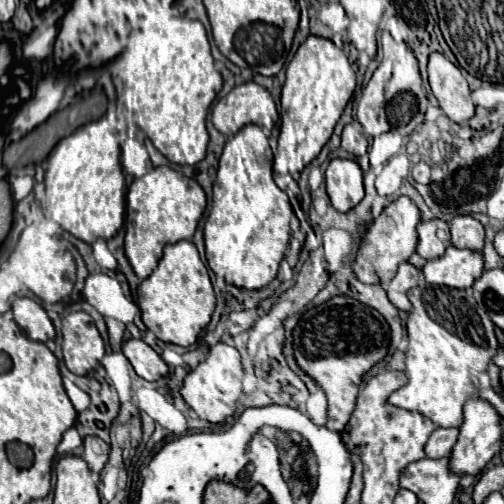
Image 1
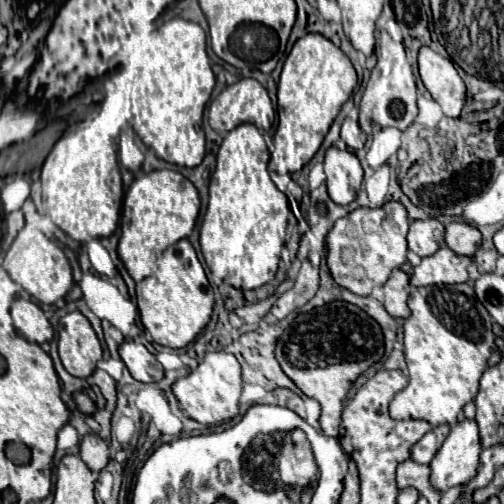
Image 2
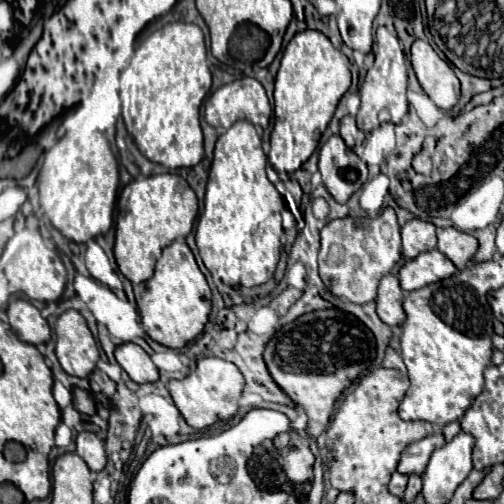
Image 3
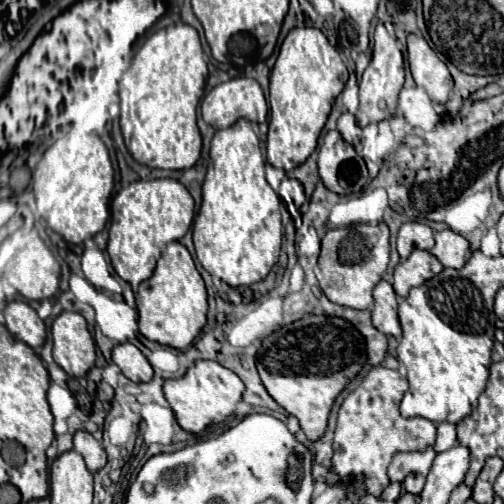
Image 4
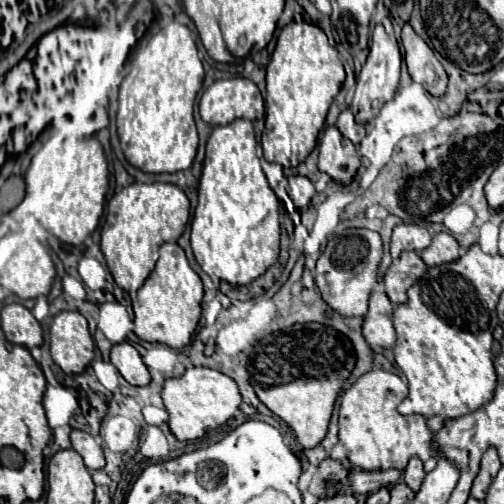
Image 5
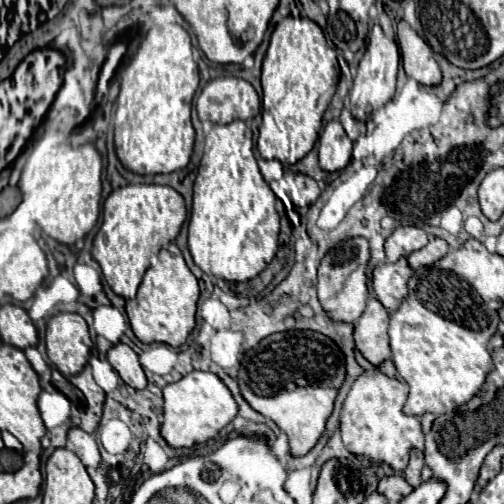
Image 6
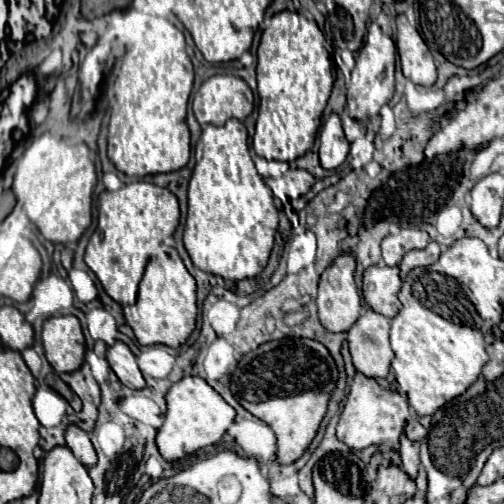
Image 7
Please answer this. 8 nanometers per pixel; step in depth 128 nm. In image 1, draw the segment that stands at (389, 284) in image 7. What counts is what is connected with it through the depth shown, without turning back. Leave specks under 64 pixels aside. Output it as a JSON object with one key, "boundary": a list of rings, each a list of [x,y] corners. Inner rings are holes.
{"boundary":[[[448,246],[446,254],[426,262],[422,272],[430,284],[466,290],[482,276],[484,256],[476,250],[460,250],[456,246]]]}

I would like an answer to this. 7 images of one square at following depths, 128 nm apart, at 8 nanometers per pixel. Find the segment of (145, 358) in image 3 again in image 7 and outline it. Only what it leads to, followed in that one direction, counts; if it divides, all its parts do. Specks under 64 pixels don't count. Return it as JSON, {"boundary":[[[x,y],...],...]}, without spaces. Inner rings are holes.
{"boundary":[[[116,342],[114,346],[108,348],[106,352],[106,360],[110,364],[110,368],[116,372],[116,376],[120,378],[120,382],[128,388],[144,388],[144,378],[140,374],[140,368],[136,364],[136,358],[132,354],[132,350],[124,344],[124,342]]]}

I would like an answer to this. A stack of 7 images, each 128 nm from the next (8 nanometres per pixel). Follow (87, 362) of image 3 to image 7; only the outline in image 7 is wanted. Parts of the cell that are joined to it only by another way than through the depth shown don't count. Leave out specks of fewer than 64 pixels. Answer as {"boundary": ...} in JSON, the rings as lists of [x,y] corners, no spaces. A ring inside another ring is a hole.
{"boundary":[[[52,316],[42,330],[44,352],[52,368],[60,372],[74,372],[84,362],[86,340],[80,320],[76,316]]]}

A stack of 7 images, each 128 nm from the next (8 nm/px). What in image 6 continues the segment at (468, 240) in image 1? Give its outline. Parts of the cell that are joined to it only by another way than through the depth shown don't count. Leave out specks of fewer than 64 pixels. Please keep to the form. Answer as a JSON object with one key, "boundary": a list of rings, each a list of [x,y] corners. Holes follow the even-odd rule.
{"boundary":[[[430,238],[430,242],[424,248],[416,250],[416,252],[412,252],[408,256],[408,262],[410,262],[410,266],[414,270],[416,268],[422,268],[422,266],[432,266],[442,256],[446,256],[448,250],[450,250],[450,246],[448,246],[446,240],[442,240],[442,238]]]}

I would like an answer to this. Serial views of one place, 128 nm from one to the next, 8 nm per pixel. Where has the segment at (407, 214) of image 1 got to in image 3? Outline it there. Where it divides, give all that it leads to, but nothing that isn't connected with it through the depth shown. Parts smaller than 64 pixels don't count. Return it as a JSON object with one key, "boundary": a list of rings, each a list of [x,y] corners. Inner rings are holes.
{"boundary":[[[384,208],[378,218],[338,218],[322,228],[322,248],[318,256],[320,276],[326,288],[354,304],[366,304],[376,298],[378,282],[402,258],[400,224],[394,208]]]}

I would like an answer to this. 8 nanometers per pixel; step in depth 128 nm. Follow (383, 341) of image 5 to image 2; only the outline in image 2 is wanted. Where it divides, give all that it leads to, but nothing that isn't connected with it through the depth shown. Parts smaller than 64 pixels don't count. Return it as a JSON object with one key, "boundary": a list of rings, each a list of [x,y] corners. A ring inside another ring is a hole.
{"boundary":[[[394,270],[384,284],[384,306],[394,318],[408,318],[410,308],[406,304],[410,288],[410,276],[404,270]]]}

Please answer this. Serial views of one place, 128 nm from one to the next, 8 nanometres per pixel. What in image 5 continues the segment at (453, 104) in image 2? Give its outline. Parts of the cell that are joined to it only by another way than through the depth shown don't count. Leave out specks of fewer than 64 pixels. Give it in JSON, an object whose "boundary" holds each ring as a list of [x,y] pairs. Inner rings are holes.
{"boundary":[[[410,24],[402,28],[402,44],[404,60],[412,80],[422,84],[432,96],[442,96],[448,86],[448,76],[430,46],[412,30]]]}

